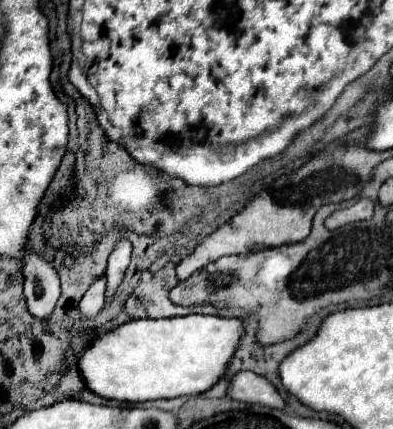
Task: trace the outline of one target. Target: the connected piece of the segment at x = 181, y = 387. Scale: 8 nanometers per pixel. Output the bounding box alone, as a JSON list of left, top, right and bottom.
[78,314,244,402]

